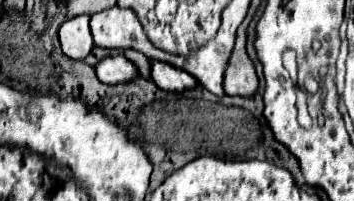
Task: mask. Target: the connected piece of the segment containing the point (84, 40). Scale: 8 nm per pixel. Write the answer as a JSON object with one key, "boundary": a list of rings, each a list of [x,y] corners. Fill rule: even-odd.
{"boundary":[[[73,17],[65,21],[59,29],[61,49],[69,59],[85,59],[93,49],[93,35],[89,29],[89,17]]]}

